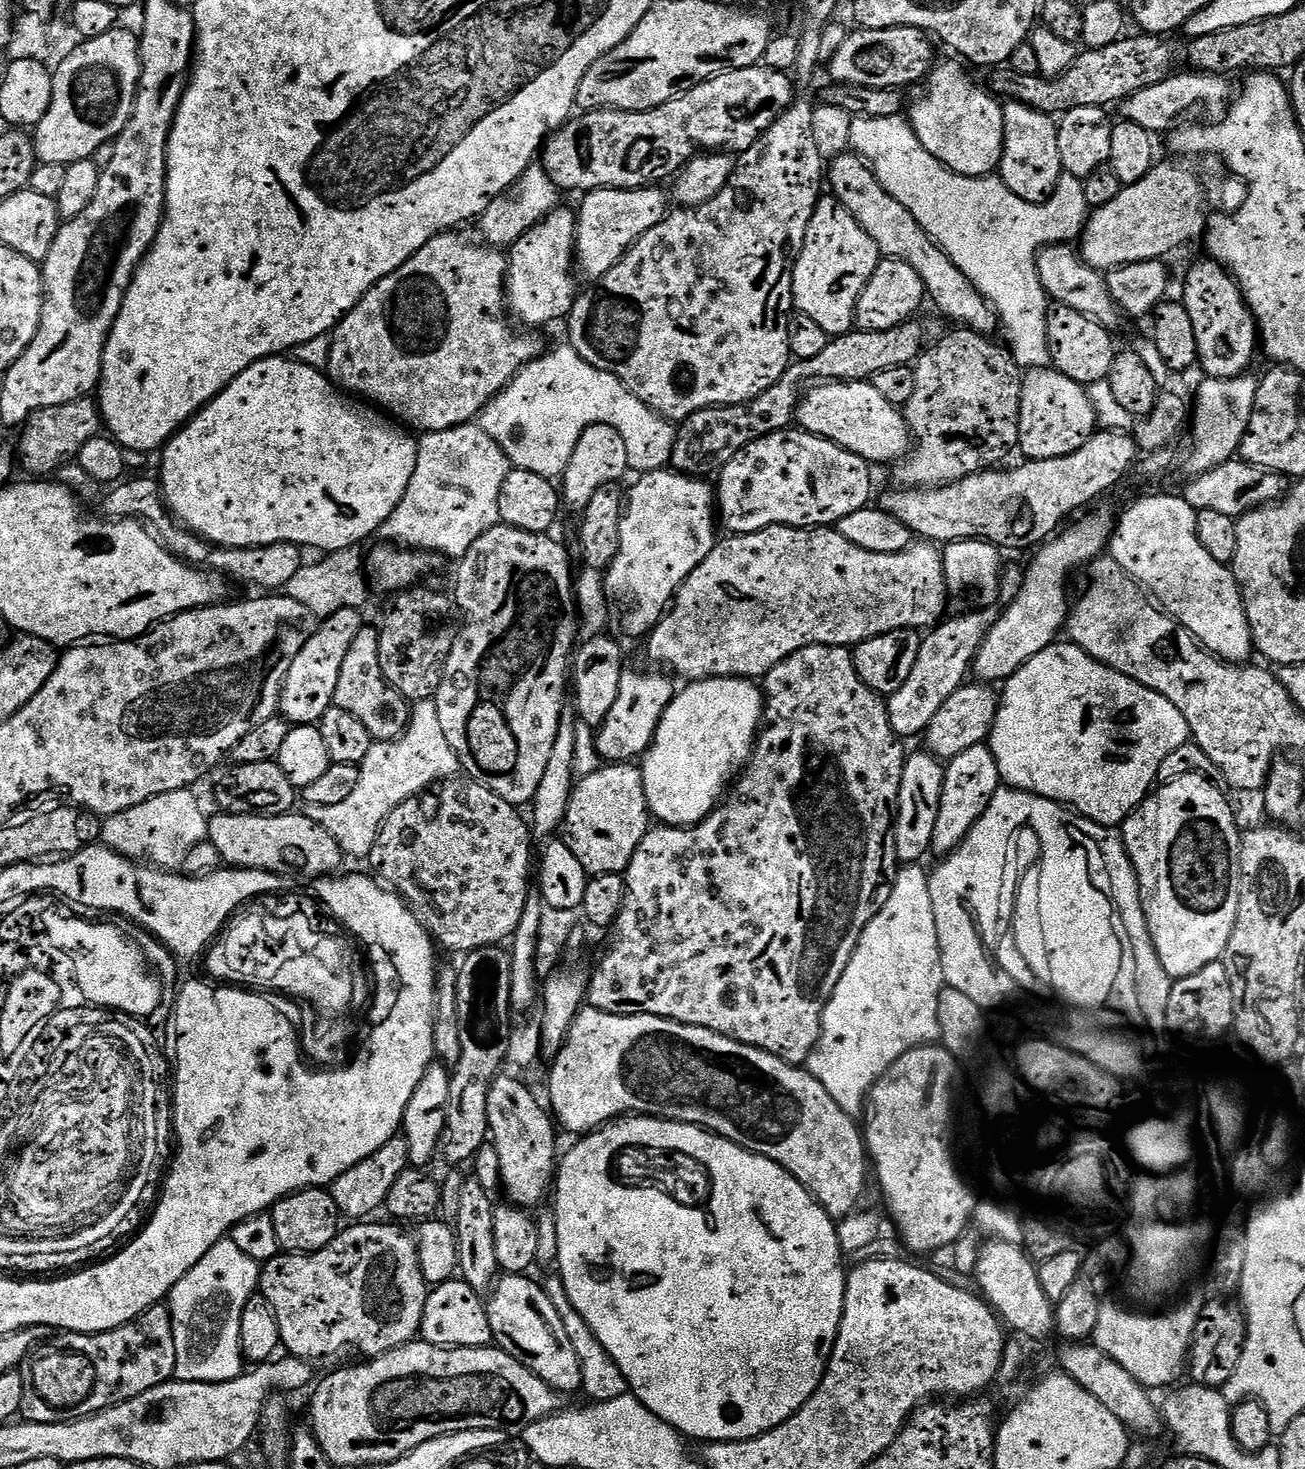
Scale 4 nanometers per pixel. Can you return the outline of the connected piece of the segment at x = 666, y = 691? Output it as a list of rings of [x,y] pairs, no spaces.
[[[625,670],[620,683],[618,699],[610,706],[606,722],[596,732],[596,753],[604,762],[632,762],[643,757],[652,745],[658,722],[672,701],[674,687],[666,677],[654,672],[632,672]]]

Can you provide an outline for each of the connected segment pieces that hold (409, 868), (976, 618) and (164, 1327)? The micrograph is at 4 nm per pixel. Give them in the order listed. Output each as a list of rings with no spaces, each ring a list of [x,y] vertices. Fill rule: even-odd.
[[[449,778],[441,780],[439,784],[429,788],[427,792],[420,792],[417,796],[406,798],[406,802],[402,802],[402,806],[395,808],[384,819],[384,824],[380,827],[378,838],[374,842],[374,846],[370,850],[368,857],[366,857],[366,860],[367,863],[372,863],[373,870],[371,869],[371,871],[387,887],[391,888],[396,895],[404,899],[405,904],[412,909],[412,913],[420,919],[421,924],[424,925],[424,929],[428,931],[429,936],[432,937],[433,941],[443,951],[445,948],[448,952],[467,954],[479,948],[491,948],[493,946],[503,945],[505,941],[514,936],[530,893],[530,887],[528,887],[528,871],[531,868],[533,871],[534,868],[534,852],[532,856],[534,836],[530,831],[529,821],[525,817],[524,820],[520,817],[521,809],[517,805],[506,802],[506,798],[498,798],[498,794],[494,794],[494,790],[482,786],[477,780],[471,778],[460,779]]]
[[[984,606],[979,610],[961,611],[953,620],[945,619],[935,625],[921,639],[918,650],[918,662],[914,662],[914,670],[910,670],[910,678],[893,696],[887,697],[886,703],[890,714],[890,726],[897,736],[907,738],[927,733],[930,718],[938,714],[942,702],[954,694],[966,677],[973,671],[973,660],[982,646],[987,632],[994,626],[998,615],[997,609]],[[929,635],[929,636],[928,636]],[[966,675],[967,676],[964,676]]]
[[[164,1302],[147,1308],[138,1318],[118,1326],[113,1332],[64,1332],[58,1334],[58,1342],[72,1348],[84,1346],[94,1360],[98,1396],[86,1404],[87,1416],[93,1416],[113,1404],[138,1398],[138,1394],[146,1394],[146,1390],[154,1390],[159,1384],[168,1383],[176,1374],[172,1312]]]

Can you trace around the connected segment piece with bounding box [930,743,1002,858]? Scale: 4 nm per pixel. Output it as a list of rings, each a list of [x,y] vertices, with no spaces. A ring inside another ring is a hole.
[[[987,743],[970,746],[970,750],[962,750],[962,754],[947,761],[942,782],[942,798],[938,802],[938,818],[934,822],[934,838],[930,849],[933,857],[947,856],[964,841],[970,830],[974,830],[978,818],[982,818],[1000,787],[1002,781],[998,774],[998,762]]]

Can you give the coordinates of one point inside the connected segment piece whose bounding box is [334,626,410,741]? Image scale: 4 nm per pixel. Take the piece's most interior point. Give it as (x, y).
(363, 691)

